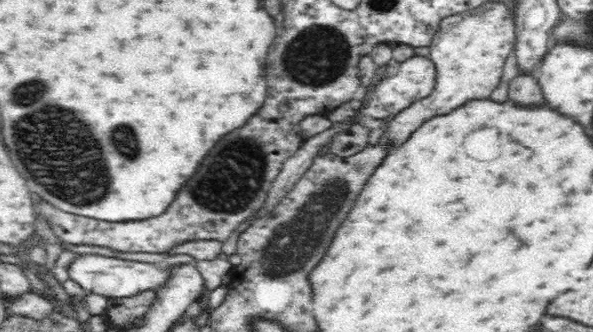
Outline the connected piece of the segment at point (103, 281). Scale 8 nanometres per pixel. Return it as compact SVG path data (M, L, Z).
M92 254L75 257L68 267L68 273L70 279L82 286L87 293L114 299L150 293L170 281L170 270L162 269L155 264Z

